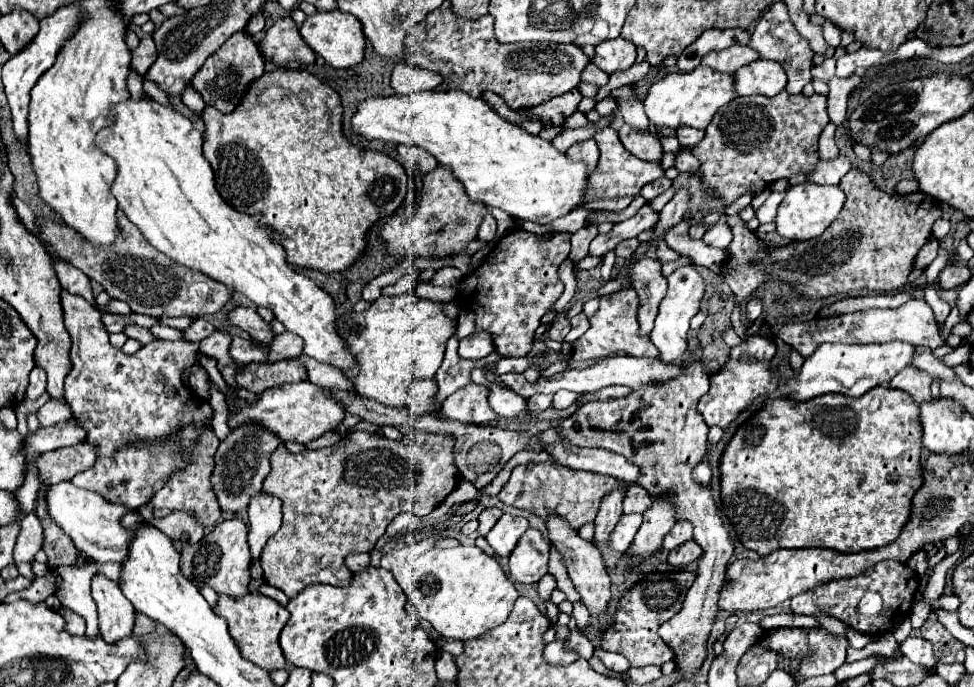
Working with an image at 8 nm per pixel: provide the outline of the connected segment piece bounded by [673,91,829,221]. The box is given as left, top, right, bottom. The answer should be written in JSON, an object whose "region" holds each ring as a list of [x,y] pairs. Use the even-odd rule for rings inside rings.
{"region":[[[781,91],[775,97],[765,95],[751,95],[751,97],[735,97],[729,105],[723,105],[715,115],[713,121],[705,129],[705,137],[701,143],[691,147],[691,153],[699,159],[699,171],[679,173],[673,179],[673,189],[689,189],[689,213],[685,213],[685,221],[693,217],[703,205],[731,205],[737,197],[749,193],[755,195],[763,189],[767,189],[771,183],[775,183],[781,177],[791,177],[801,171],[811,171],[817,161],[817,141],[825,125],[829,123],[827,115],[827,95],[813,93],[811,97],[789,95],[787,91]],[[705,185],[709,185],[713,191],[705,191]]]}

